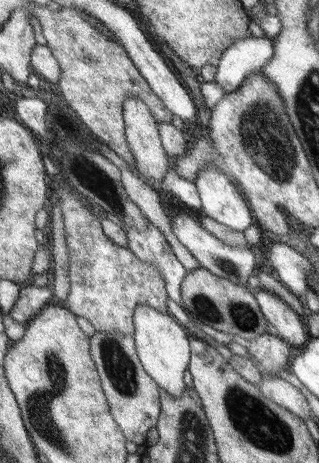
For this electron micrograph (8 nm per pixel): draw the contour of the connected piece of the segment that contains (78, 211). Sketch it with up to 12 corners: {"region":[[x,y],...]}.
{"region":[[60,184],[63,305],[134,335],[141,303],[168,313],[160,272],[109,240]]}

